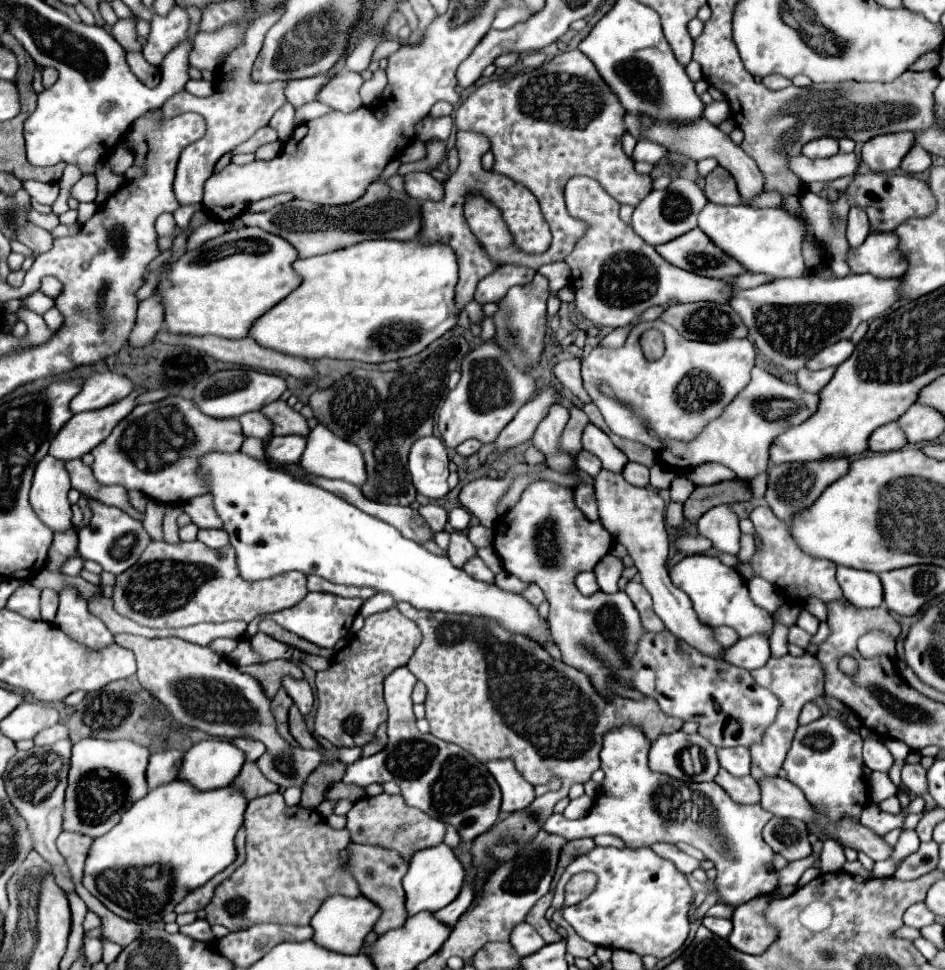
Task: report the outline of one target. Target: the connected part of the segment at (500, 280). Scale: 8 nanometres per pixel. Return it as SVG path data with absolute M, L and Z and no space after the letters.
M505 264L499 266L493 274L485 276L479 284L477 284L477 292L475 292L475 300L479 304L489 304L489 302L499 302L507 290L511 286L517 284L527 284L531 282L535 276L535 270L525 268L525 266L517 266L517 264Z

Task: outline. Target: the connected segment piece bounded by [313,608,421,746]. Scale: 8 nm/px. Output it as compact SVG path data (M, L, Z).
M389 608L365 618L365 626L355 638L339 650L331 666L317 672L317 712L313 734L323 736L335 746L365 746L375 738L375 730L387 720L383 702L383 680L399 666L405 666L421 644L421 630L397 608Z

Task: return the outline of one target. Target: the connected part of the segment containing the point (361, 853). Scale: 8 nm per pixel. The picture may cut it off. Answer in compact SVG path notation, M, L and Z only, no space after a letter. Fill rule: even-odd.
M351 842L345 850L341 850L339 856L343 860L343 868L351 872L351 876L355 878L361 896L365 896L367 900L371 900L381 908L381 918L377 920L373 930L377 934L385 934L387 930L403 926L407 920L407 914L403 906L405 894L401 888L401 878L409 868L409 860L405 860L397 850L391 850L391 848L373 846L373 844L355 844L355 842Z

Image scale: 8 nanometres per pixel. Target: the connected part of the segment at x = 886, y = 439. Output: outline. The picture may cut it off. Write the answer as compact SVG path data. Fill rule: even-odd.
M897 422L877 428L869 438L871 452L891 452L891 450L903 448L905 444L907 444L907 440L903 440L903 432L899 432Z

